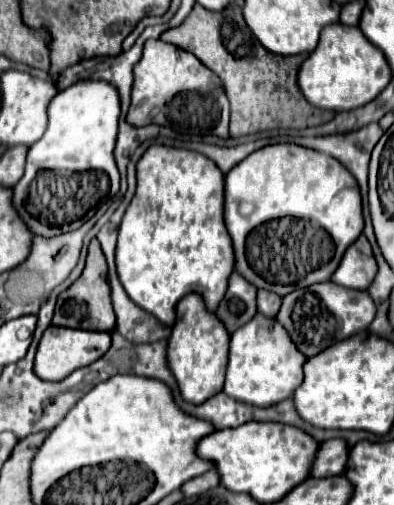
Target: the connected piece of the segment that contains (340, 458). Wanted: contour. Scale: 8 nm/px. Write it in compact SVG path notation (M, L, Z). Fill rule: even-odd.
M330 439L324 441L318 449L314 467L312 467L312 477L332 477L332 475L342 475L346 469L350 449L344 439Z

